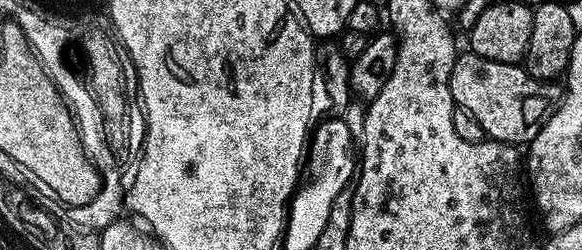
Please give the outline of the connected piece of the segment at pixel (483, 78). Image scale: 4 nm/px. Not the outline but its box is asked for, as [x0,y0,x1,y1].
[450,51,563,147]

